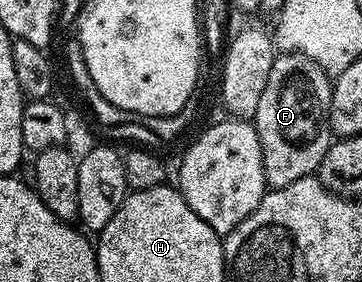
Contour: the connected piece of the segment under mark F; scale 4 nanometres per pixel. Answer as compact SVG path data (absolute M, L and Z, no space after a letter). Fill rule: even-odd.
M281 52L273 56L270 79L266 79L254 118L262 147L264 179L271 188L286 187L294 179L311 177L319 170L334 140L328 125L332 83L333 78L306 55Z

